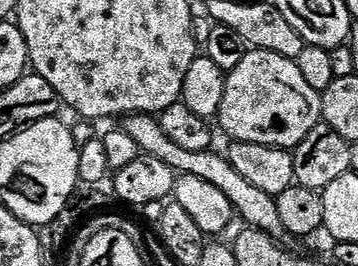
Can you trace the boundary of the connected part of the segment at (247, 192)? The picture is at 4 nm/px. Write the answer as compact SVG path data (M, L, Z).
M135 114L127 117L124 122L124 130L128 134L132 134L132 139L135 140L139 153L160 158L160 162L164 162L174 169L175 173L204 178L206 182L212 182L212 186L218 186L220 190L224 190L224 194L228 194L228 202L232 202L235 213L245 225L258 228L261 232L281 229L282 223L276 214L275 197L264 194L264 190L256 190L256 186L249 184L236 171L236 166L230 164L225 155L217 156L217 151L214 150L208 152L180 150L180 146L176 146L176 142L168 142L168 138L157 119L150 114Z

